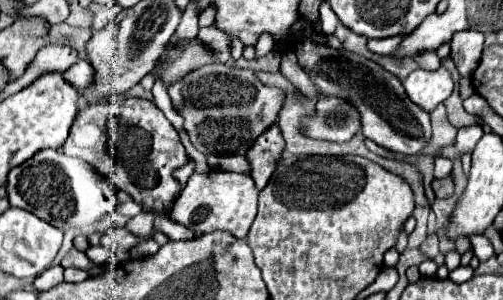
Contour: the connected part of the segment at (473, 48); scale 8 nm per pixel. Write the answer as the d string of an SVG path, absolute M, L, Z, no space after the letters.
M459 31L451 39L451 57L461 77L471 77L481 59L485 35L479 31Z

